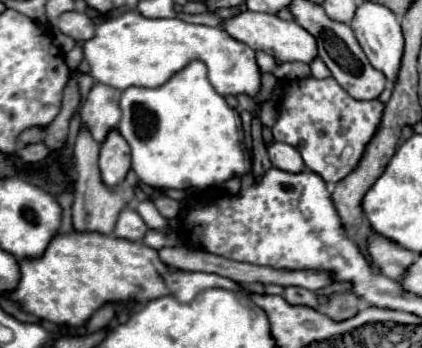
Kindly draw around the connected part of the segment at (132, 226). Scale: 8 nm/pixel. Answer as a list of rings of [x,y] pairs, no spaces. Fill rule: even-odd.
[[[123,208],[115,226],[115,236],[125,240],[141,240],[147,232],[147,224],[133,208]]]

